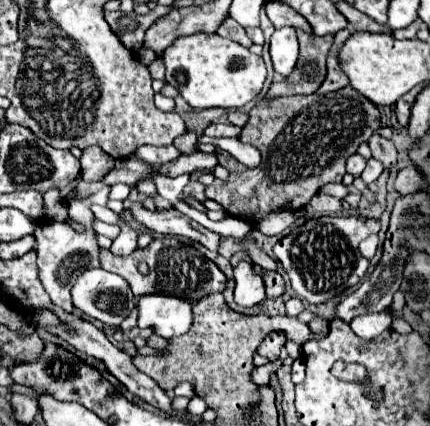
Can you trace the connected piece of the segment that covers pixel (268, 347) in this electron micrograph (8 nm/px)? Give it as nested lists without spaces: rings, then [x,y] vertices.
[[[270,335],[260,347],[258,347],[258,353],[268,357],[268,361],[276,361],[280,359],[280,349],[282,345],[286,343],[286,337],[284,335]]]

